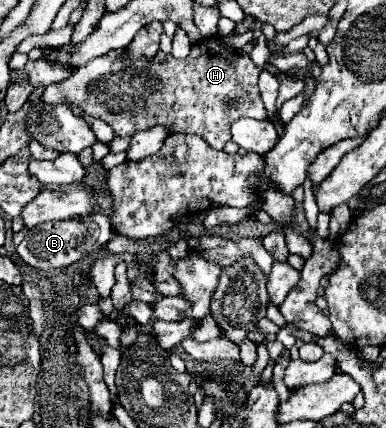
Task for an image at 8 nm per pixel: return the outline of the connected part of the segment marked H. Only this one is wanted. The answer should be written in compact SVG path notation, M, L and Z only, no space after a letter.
M213 35L211 43L209 39L195 43L185 59L175 59L163 51L159 51L155 59L129 57L125 49L109 51L107 55L89 61L85 67L79 67L73 73L73 79L49 85L41 95L41 103L71 103L85 115L111 125L119 137L163 125L171 133L195 133L213 149L223 149L231 139L229 131L233 121L239 117L267 117L257 77L259 69L249 59L249 53L237 51Z

